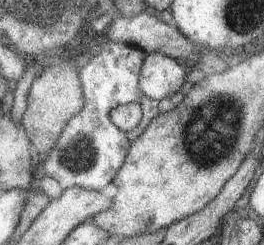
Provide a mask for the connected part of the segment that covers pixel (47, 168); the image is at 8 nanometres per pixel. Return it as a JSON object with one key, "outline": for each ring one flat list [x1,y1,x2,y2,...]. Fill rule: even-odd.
{"outline":[[110,41,99,45,100,53,90,57,84,67,78,68,84,107,62,128,62,133,58,135,54,147,48,151,42,163,44,176,55,179,62,190,74,186,94,191,102,189,112,181,118,168,122,167,122,161,137,132,146,129,156,115,172,111,184,99,180,92,161,100,148,99,140,93,138,74,146,54,140,47],[129,103,140,105,141,118,138,127,126,133,110,121,108,113,114,107]]}

